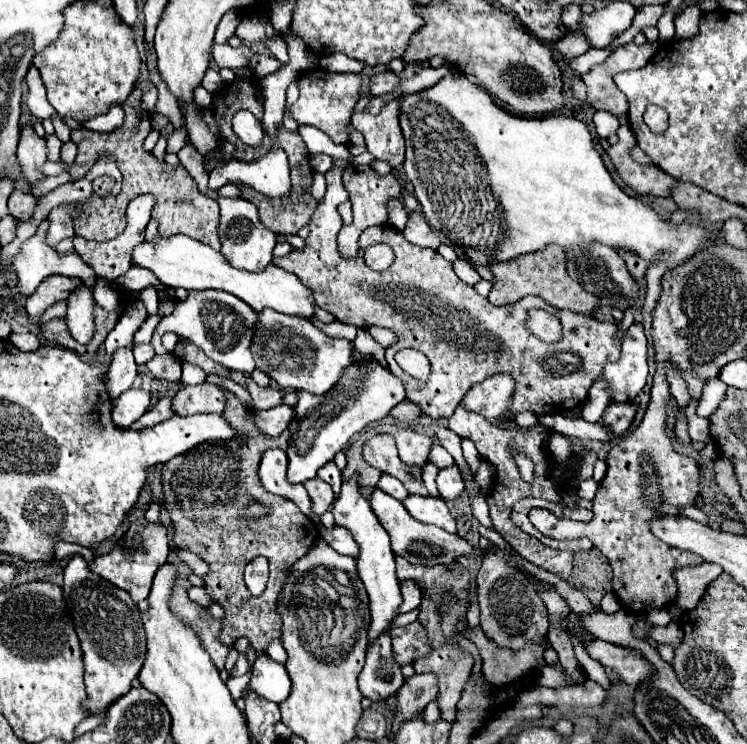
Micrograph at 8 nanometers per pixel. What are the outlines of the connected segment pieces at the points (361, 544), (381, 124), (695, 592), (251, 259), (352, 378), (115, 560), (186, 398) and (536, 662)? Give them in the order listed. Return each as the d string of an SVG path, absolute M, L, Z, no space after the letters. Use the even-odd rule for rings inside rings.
M348 480L342 484L342 492L338 500L334 502L334 522L348 528L350 534L354 536L360 552L358 552L358 576L362 578L366 592L370 596L370 614L372 614L372 624L368 630L368 644L372 644L378 636L390 632L394 618L398 616L398 608L402 604L400 596L400 582L396 578L396 568L394 568L394 552L390 548L390 536L384 532L382 524L376 520L370 504L366 498L360 496L356 480Z
M398 100L378 112L378 116L358 112L352 116L352 126L364 134L366 150L382 162L388 162L392 168L400 166L405 159L405 139L398 126Z
M702 562L698 566L684 566L674 570L674 580L678 584L678 598L676 604L682 610L690 610L696 608L696 604L700 602L700 596L704 592L704 588L722 574L722 568L718 564L708 564Z
M218 198L220 204L220 222L218 222L218 236L222 242L220 254L232 264L232 268L260 272L272 260L272 250L276 246L276 234L264 228L258 220L256 206L242 198Z
M358 352L354 354L352 364L344 368L338 384L330 388L324 396L314 396L304 390L296 390L296 396L298 402L294 406L294 412L298 420L294 418L294 422L290 424L292 436L286 450L290 484L302 484L310 478L316 478L318 468L330 462L334 454L340 452L354 434L366 428L368 422L378 422L388 416L390 408L406 398L400 378L390 374L390 370L376 362L376 358L362 356Z
M142 520L142 522L136 522L130 526L126 536L116 544L116 548L110 554L96 556L88 564L88 568L94 574L108 580L110 584L114 584L116 588L126 590L134 602L140 602L140 600L148 598L154 574L160 566L166 564L168 554L170 554L170 548L168 548L168 538L166 538L164 526L162 524L148 524L146 520Z
M214 384L186 386L172 398L172 412L176 416L192 414L218 414L224 410L224 392Z
M478 626L468 630L466 638L478 646L482 662L484 662L482 674L494 686L506 684L506 682L518 678L520 674L524 674L528 670L542 668L546 664L542 654L550 646L550 644L546 644L546 646L530 644L528 648L512 654L510 650L498 650L492 642L488 642L488 638L482 634L482 628L478 628Z

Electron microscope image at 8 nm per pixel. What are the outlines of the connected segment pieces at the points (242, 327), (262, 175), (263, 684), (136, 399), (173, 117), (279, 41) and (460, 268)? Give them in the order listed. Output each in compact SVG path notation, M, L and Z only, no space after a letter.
M200 290L200 292L188 292L188 296L184 300L178 300L174 304L172 314L164 316L161 319L152 337L152 345L155 354L164 356L168 354L164 350L159 349L159 341L166 332L174 332L180 338L186 338L190 342L194 342L210 360L224 364L230 370L238 370L238 372L254 372L254 364L252 364L252 352L250 352L250 344L252 344L252 322L256 322L256 312L252 308L248 308L248 304L244 304L240 298L236 298L230 292L222 292L222 290Z
M274 146L266 156L254 162L222 162L220 168L210 172L208 188L218 190L228 182L244 182L270 198L286 194L290 190L290 164L286 152Z
M260 654L256 658L252 668L252 680L250 680L250 688L254 692L264 696L266 700L280 704L282 700L288 698L290 686L292 684L288 680L288 672L282 664L274 662L268 654Z
M130 388L116 400L112 400L112 422L118 428L128 428L148 410L148 404L150 404L150 394L146 390Z
M157 68L150 72L150 80L158 89L158 100L155 112L164 114L173 124L174 128L182 127L182 113L178 107L178 102L168 90Z
M280 35L270 38L270 40L263 40L263 42L276 59L284 64L288 62L289 56L287 44Z
M456 258L454 260L454 272L456 272L456 276L462 280L462 282L466 282L468 286L474 286L476 282L480 282L480 274L474 270L474 266L468 262L468 260L464 260L464 258Z

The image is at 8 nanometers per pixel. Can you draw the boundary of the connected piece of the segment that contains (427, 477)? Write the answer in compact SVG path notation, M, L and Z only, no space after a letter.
M426 464L422 466L422 478L424 478L424 484L430 492L430 496L438 496L438 488L436 488L436 474L438 474L438 466L436 464Z

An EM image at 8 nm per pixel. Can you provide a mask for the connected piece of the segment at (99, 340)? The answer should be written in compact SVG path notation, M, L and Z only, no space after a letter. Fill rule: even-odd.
M96 306L94 316L96 316L96 334L94 334L92 342L90 342L90 346L100 348L100 346L104 344L108 332L110 332L110 330L114 328L114 324L118 322L118 314L114 314L114 312L106 312L106 310L102 310L100 306Z

